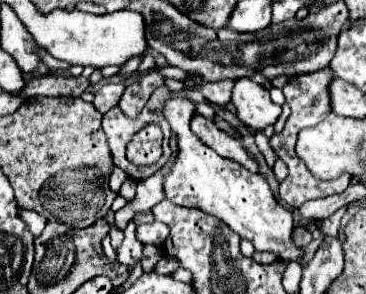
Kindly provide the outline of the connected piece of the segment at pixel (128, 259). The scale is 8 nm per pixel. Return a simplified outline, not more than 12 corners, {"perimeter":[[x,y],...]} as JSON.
{"perimeter":[[136,224],[124,230],[118,260],[132,268],[142,260],[140,242],[136,242]]}

